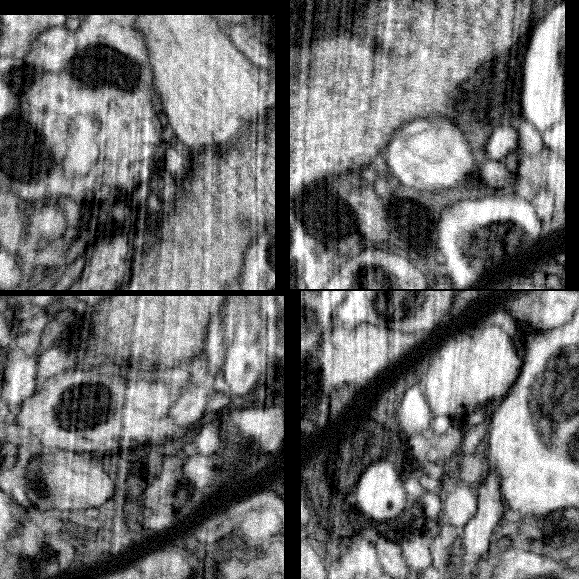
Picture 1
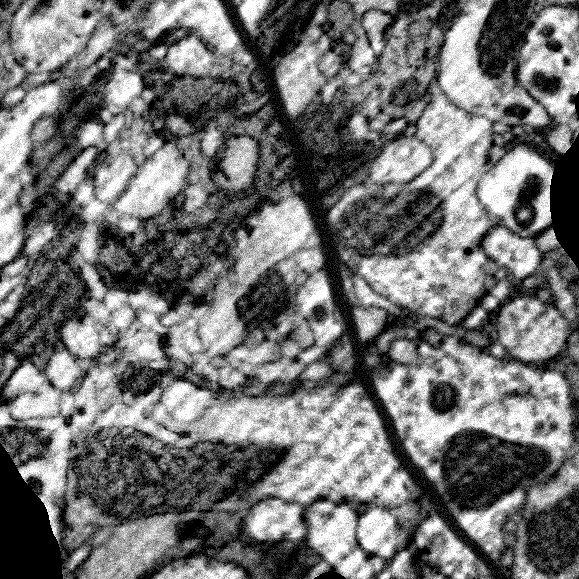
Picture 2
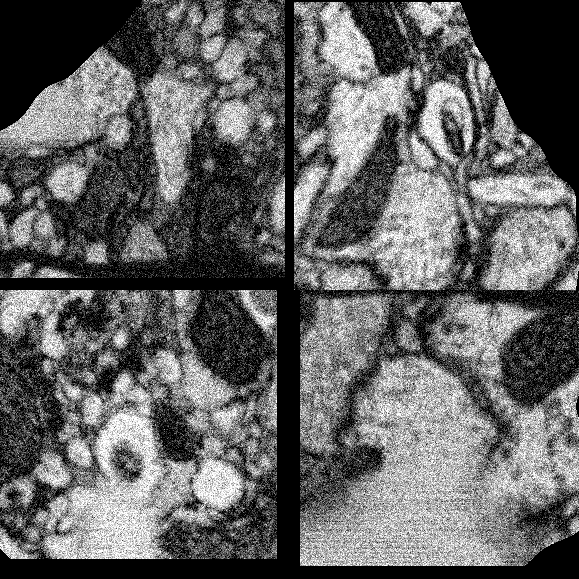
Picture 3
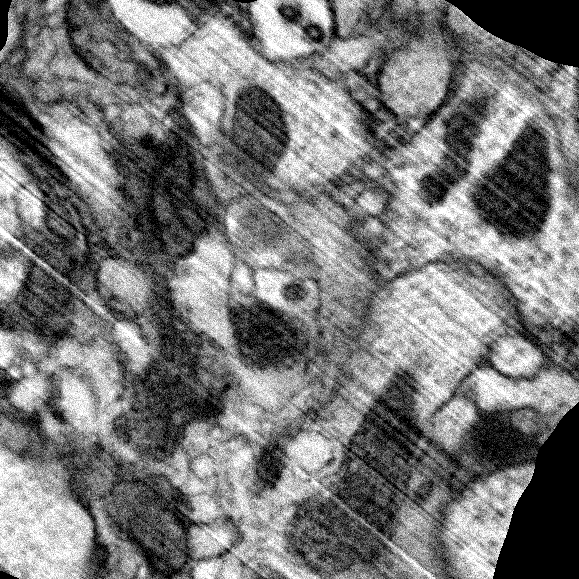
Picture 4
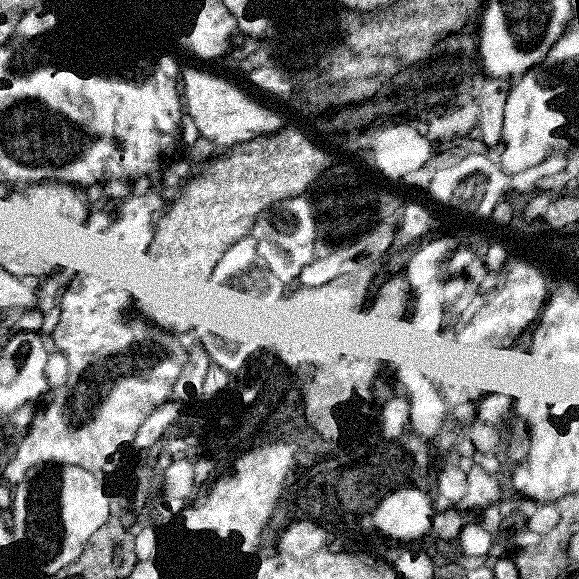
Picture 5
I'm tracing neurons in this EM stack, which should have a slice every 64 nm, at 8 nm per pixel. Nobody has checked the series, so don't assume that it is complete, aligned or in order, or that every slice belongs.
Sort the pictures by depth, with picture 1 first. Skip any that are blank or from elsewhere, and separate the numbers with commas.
1, 5, 3, 4, 2

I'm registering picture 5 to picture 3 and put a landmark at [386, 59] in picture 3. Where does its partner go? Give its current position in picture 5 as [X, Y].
[53, 476]

